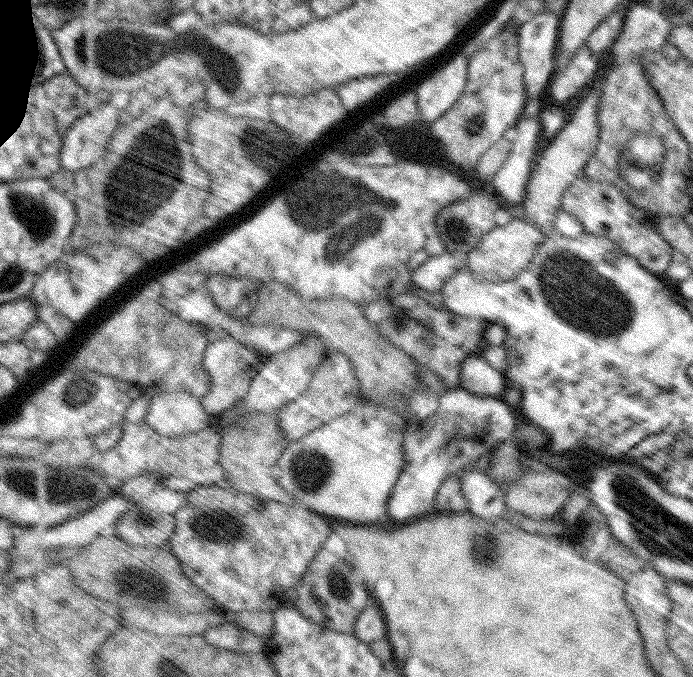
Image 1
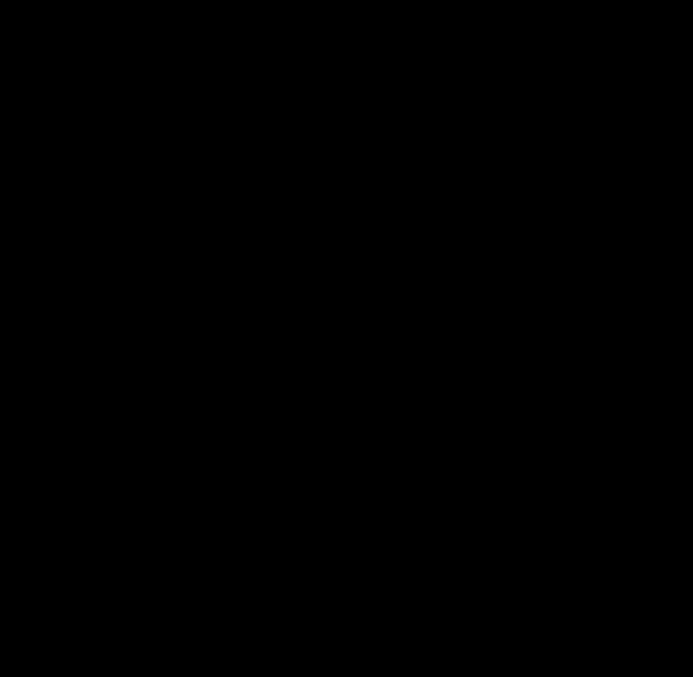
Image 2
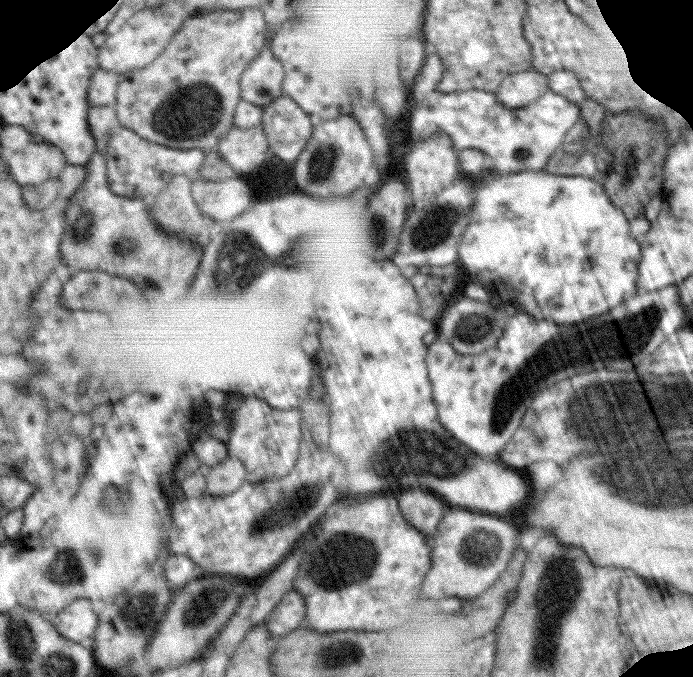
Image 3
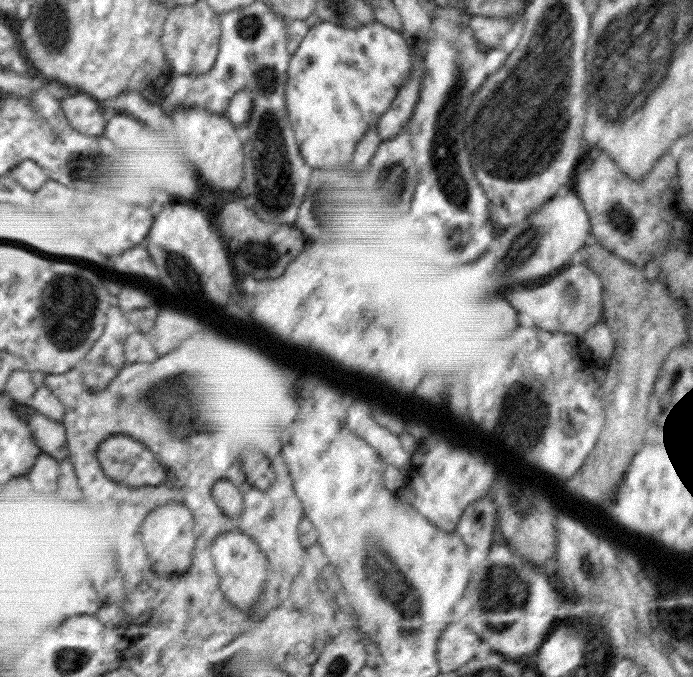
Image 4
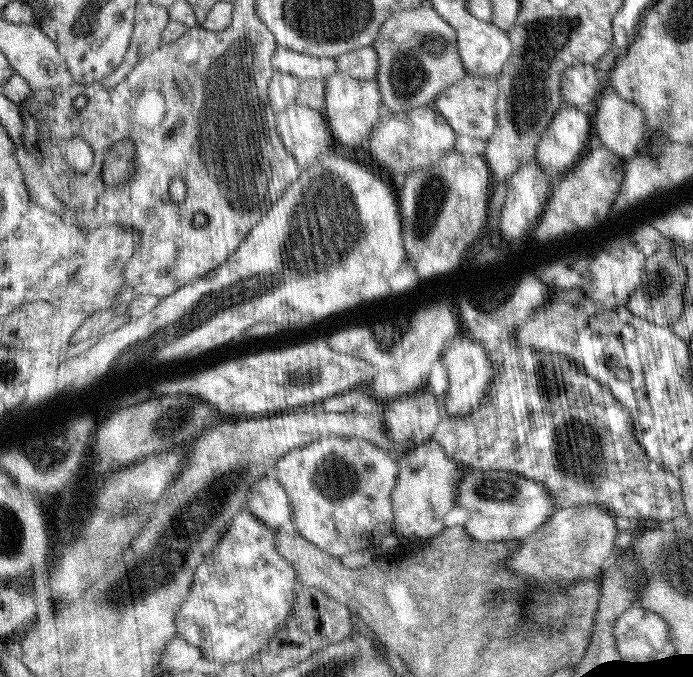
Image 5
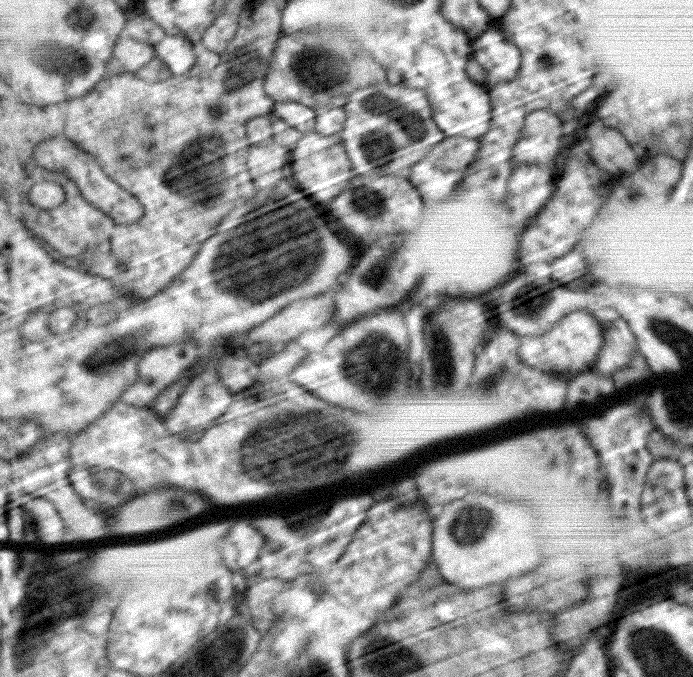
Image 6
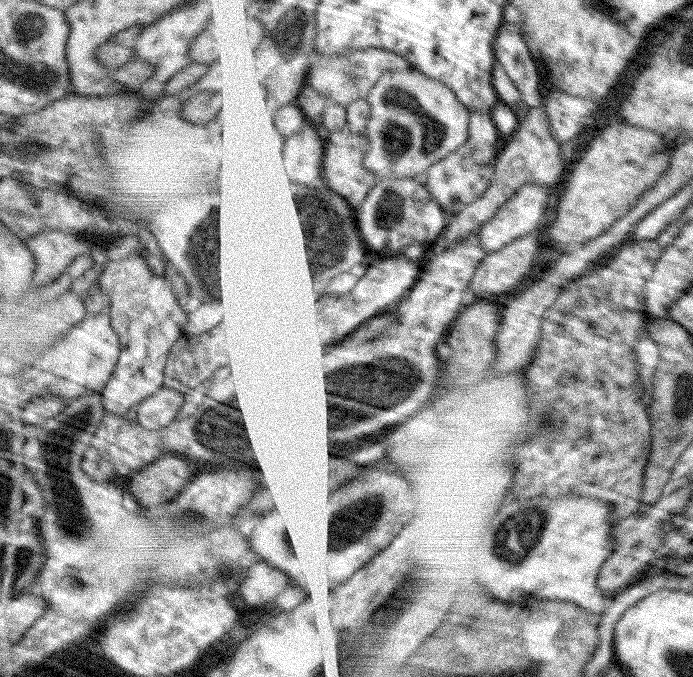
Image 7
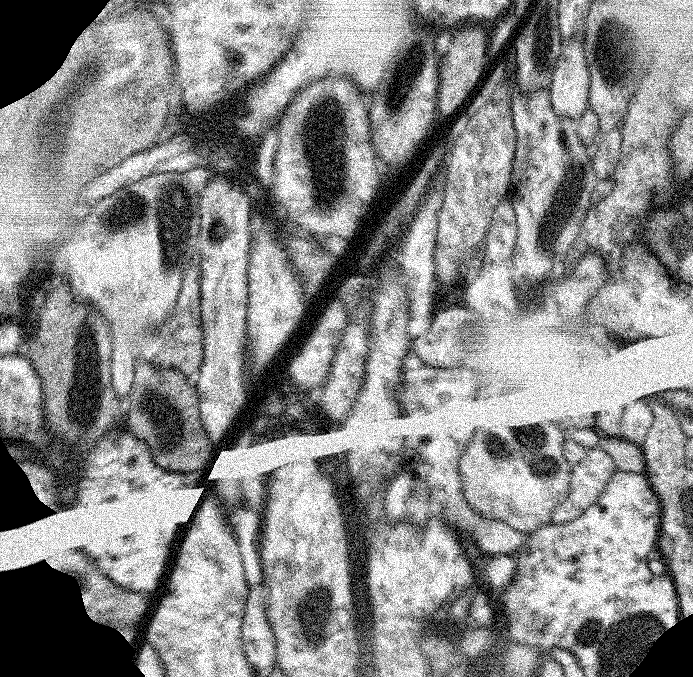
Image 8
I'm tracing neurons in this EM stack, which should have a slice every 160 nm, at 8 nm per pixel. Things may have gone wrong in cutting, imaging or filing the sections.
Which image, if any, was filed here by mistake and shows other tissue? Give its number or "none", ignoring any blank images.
none

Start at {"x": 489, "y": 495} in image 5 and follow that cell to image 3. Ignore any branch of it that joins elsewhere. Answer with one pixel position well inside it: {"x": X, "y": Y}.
{"x": 386, "y": 428}

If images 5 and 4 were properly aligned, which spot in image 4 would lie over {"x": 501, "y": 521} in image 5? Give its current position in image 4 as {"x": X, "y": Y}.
{"x": 573, "y": 213}

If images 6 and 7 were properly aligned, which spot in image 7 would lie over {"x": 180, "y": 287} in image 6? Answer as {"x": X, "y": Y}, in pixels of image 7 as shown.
{"x": 153, "y": 283}

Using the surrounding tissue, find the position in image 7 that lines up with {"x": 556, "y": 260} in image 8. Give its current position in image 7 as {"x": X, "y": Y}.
{"x": 194, "y": 249}

